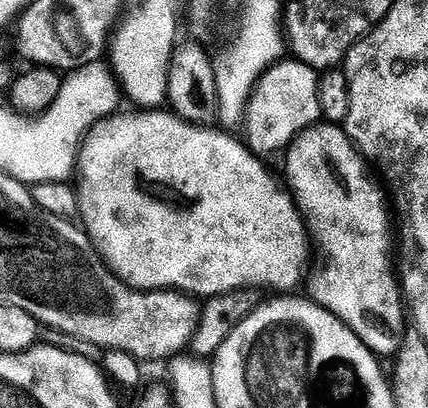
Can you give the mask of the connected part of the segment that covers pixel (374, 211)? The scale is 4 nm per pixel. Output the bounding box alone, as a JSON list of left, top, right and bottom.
[285,123,405,354]

